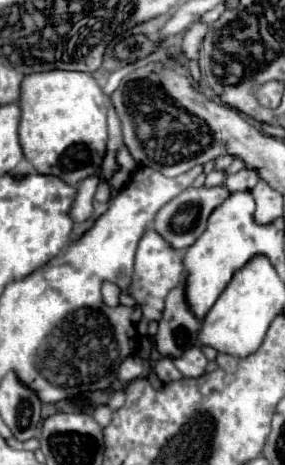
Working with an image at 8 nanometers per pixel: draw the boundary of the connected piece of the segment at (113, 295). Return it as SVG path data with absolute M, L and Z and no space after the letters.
M105 281L103 287L101 287L101 293L103 293L103 303L109 305L109 307L117 307L119 305L119 295L123 293L115 283L109 283Z

